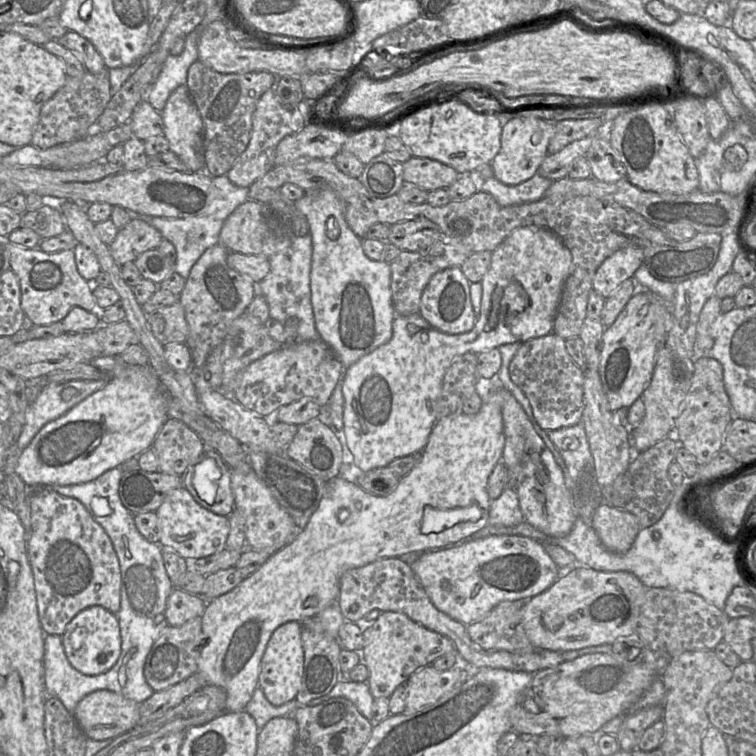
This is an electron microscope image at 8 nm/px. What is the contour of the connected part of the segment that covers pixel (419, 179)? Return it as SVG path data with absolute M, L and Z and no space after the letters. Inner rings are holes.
M412 156L403 163L404 182L414 184L427 192L447 189L460 176L454 168L429 158Z

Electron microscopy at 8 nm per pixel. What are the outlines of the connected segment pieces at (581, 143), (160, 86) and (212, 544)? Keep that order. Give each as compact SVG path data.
M593 135L573 141L555 154L546 155L537 173L552 181L567 177L571 163L584 156L591 146Z
M217 3L208 10L200 25L185 37L184 50L182 53L176 56L169 54L165 59L158 77L156 78L154 84L151 85L150 90L145 98L145 100L148 101L158 112L161 113L164 110L170 94L176 88L181 85L186 85L188 69L191 64L198 60L198 40L201 30L213 21L222 20L222 17L222 9L220 4Z
M184 487L172 490L156 511L160 528L159 545L190 562L211 556L226 548L230 532L229 519L201 506Z

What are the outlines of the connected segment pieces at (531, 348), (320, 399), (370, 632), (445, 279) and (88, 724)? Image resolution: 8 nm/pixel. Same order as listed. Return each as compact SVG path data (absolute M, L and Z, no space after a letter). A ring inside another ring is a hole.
M551 332L523 342L509 365L509 374L528 398L534 417L543 429L555 430L582 422L584 370L571 359L565 348L565 339Z
M322 339L282 345L279 350L252 362L243 370L240 383L233 392L233 399L263 417L303 397L310 397L321 407L327 407L336 385L344 377L345 370L341 360Z
M381 612L374 624L363 632L361 662L369 671L367 683L371 695L375 699L389 698L415 671L431 665L437 658L453 651L455 647L449 638L427 629L404 613Z
M451 267L432 276L423 290L419 314L434 328L446 334L469 332L476 323L471 303L470 281L460 267Z
M96 690L84 696L73 716L87 738L114 739L138 724L140 704L109 690Z

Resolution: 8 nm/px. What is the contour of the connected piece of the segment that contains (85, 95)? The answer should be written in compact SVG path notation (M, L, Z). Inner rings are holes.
M108 70L97 74L87 71L81 77L67 76L63 87L42 106L32 145L39 149L48 149L83 139L90 134L112 96Z

